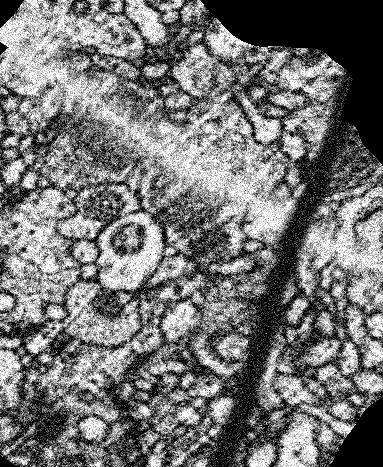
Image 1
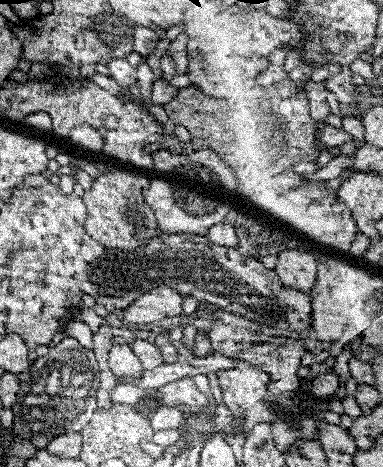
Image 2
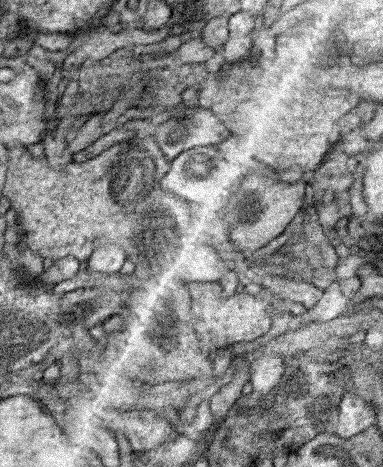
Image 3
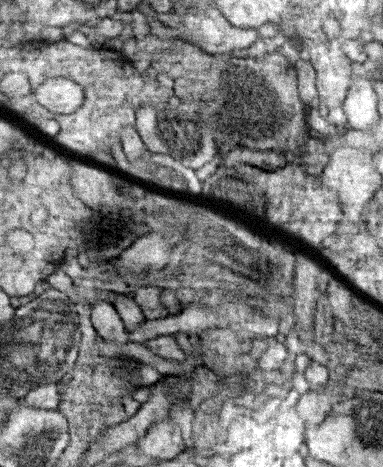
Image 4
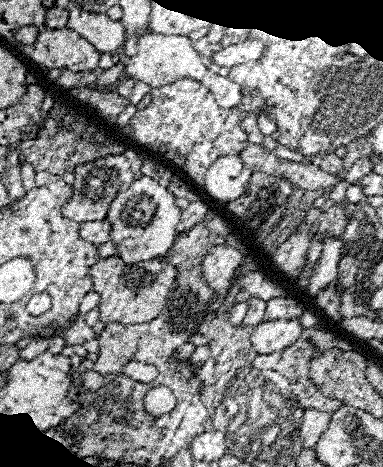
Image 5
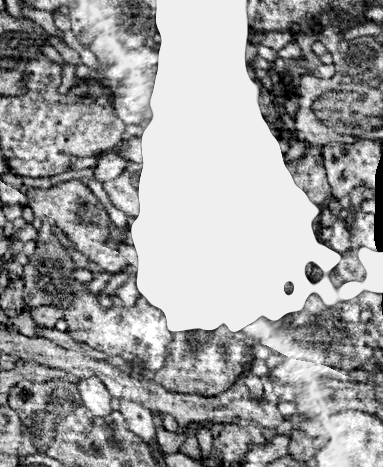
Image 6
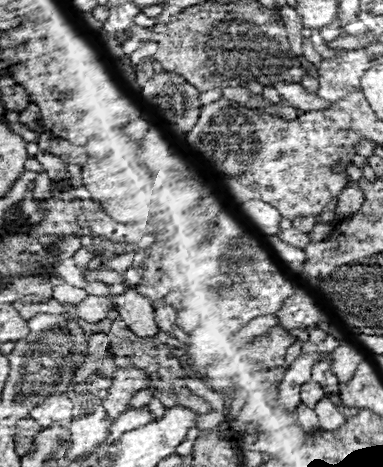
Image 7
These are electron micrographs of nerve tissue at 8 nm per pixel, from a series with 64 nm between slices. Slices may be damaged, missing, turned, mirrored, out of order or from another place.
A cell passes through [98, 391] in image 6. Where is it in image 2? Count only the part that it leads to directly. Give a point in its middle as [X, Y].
[125, 364]

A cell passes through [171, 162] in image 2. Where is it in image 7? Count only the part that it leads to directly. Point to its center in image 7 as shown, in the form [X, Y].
[162, 96]

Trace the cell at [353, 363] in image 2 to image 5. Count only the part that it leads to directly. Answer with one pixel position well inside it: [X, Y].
[362, 167]

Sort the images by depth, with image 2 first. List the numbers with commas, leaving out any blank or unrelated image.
2, 4, 5, 1, 7, 3, 6

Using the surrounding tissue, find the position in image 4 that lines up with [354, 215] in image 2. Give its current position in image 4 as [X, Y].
[337, 199]

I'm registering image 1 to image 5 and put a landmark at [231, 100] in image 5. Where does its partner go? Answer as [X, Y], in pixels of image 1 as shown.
[269, 141]

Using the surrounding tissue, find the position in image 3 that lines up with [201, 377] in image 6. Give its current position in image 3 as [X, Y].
[158, 364]

